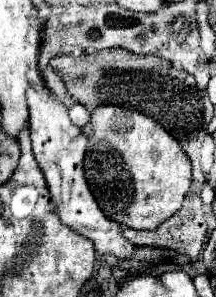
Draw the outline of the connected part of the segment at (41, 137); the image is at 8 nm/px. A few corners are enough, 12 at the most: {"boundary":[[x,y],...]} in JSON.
{"boundary":[[27,89],[33,155],[61,221],[133,259],[89,191],[87,137],[47,89]]}

